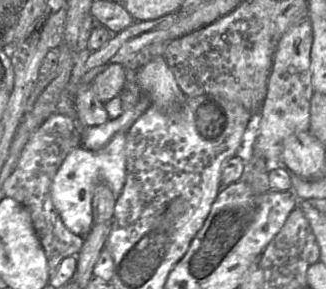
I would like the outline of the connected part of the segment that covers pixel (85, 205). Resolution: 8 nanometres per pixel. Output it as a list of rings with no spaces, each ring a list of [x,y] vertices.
[[[117,132],[109,142],[98,150],[83,146],[73,149],[56,172],[52,187],[52,202],[64,225],[74,234],[86,237],[93,226],[92,198],[97,183],[105,182],[117,197],[126,179],[126,137],[127,132]]]

